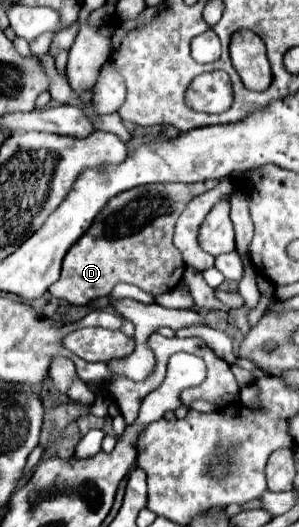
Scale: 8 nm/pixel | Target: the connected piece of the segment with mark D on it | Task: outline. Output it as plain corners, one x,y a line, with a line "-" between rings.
217,179
203,183
155,183
115,195
79,241
71,245
63,259
61,277
49,287
49,293
57,299
69,301
71,305
87,305
97,297
109,295
117,283
137,285
153,297
175,289
183,279
185,263
171,241
173,227
185,205
193,197
213,189
217,183

